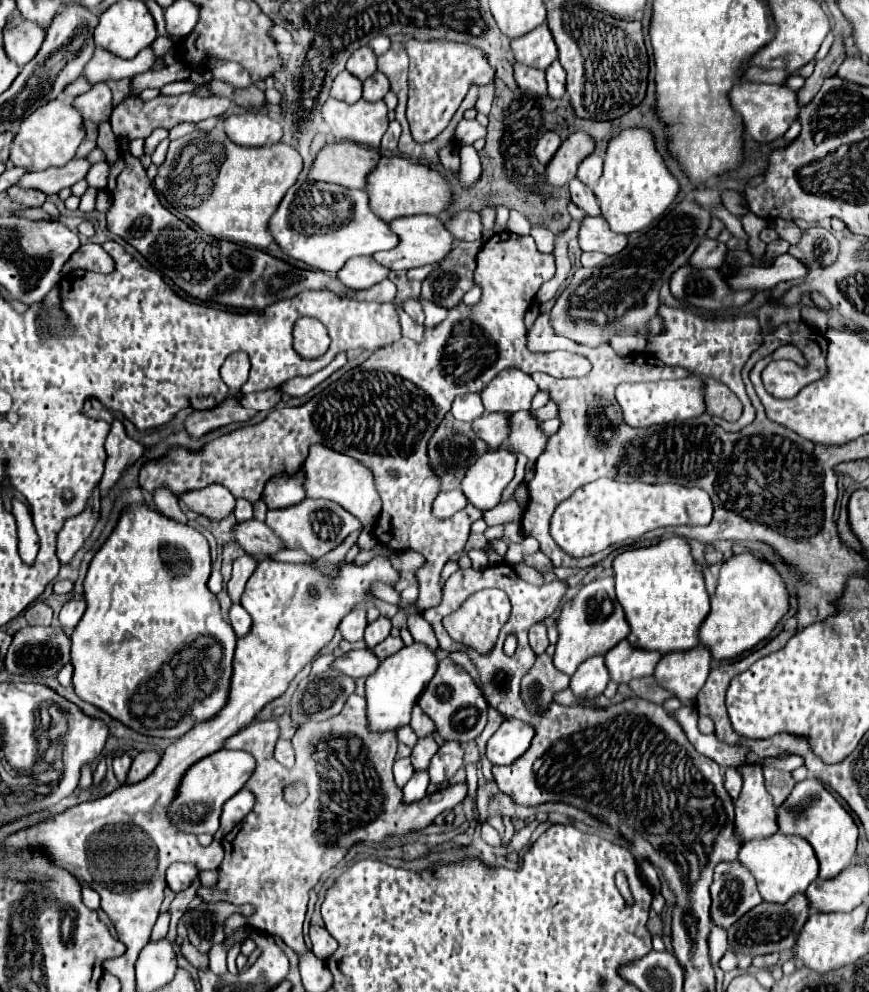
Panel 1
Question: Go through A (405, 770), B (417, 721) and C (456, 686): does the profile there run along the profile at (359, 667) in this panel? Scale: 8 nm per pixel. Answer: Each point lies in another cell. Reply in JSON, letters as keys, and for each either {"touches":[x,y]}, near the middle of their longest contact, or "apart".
{"A":"apart","B":"apart","C":"apart"}

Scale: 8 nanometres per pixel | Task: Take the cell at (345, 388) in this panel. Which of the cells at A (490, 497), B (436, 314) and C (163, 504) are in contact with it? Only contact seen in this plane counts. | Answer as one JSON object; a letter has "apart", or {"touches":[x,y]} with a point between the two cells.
{"A":{"touches":[475,506]},"B":{"touches":[440,323]},"C":{"touches":[167,490]}}

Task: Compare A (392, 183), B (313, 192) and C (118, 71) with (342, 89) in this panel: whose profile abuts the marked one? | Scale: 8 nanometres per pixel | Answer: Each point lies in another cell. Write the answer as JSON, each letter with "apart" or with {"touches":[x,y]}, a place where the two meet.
{"A":"apart","B":"apart","C":"apart"}

